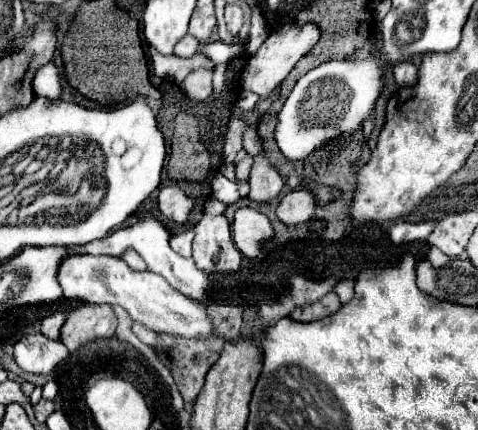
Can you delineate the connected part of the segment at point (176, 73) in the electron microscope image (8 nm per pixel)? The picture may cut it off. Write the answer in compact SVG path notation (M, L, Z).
M150 45L150 61L152 61L154 75L158 75L158 77L172 77L176 81L182 81L192 69L198 69L198 67L210 67L210 69L214 69L216 67L212 61L204 59L204 55L200 55L200 53L196 53L190 59L166 57L166 55L158 53L158 51L154 51L152 45Z

